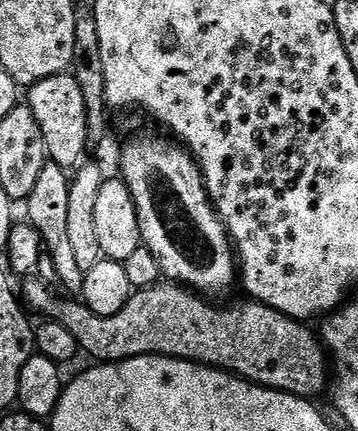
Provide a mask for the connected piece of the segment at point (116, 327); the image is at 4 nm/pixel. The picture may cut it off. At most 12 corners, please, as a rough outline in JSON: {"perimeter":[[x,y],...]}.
{"perimeter":[[28,280],[97,363],[143,354],[315,399],[321,339],[261,302],[161,280],[114,316]]}

